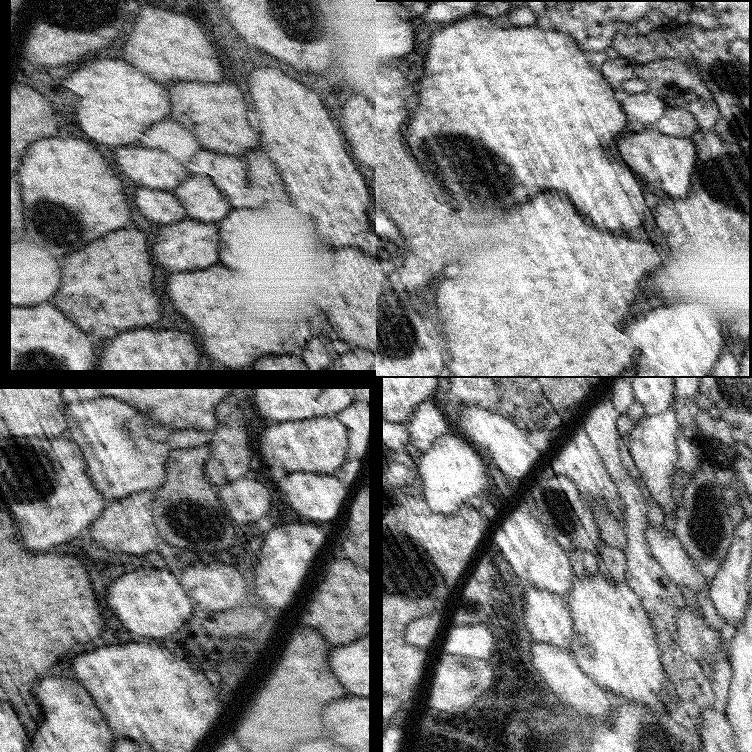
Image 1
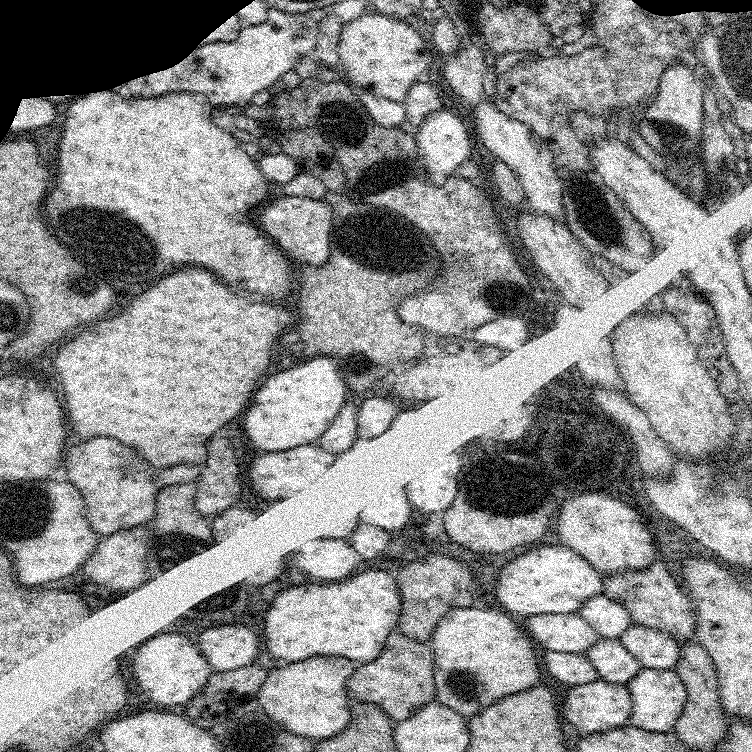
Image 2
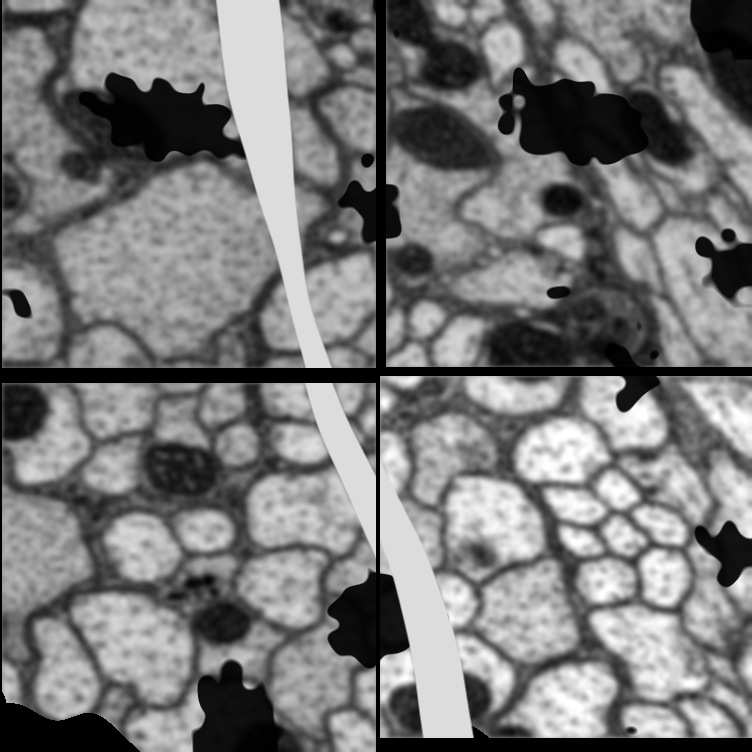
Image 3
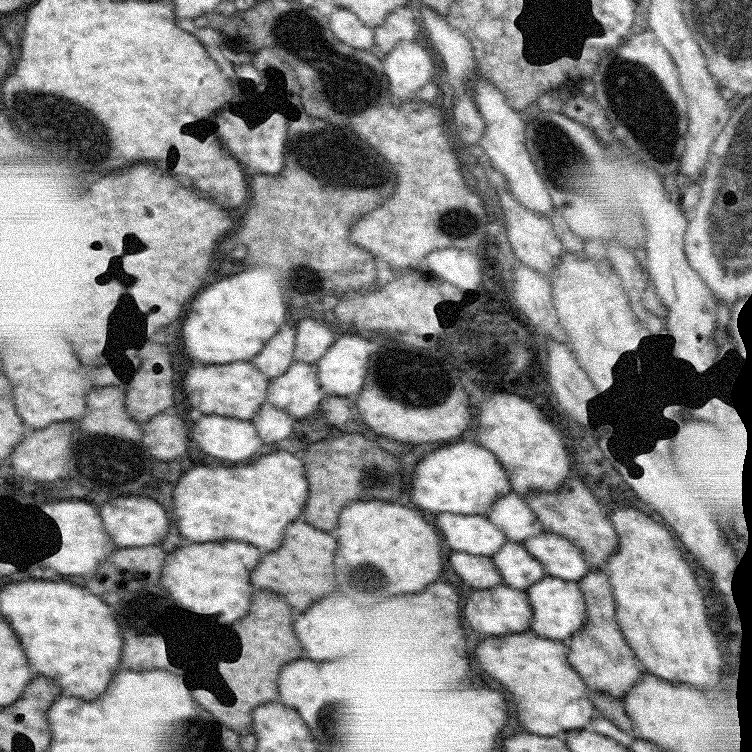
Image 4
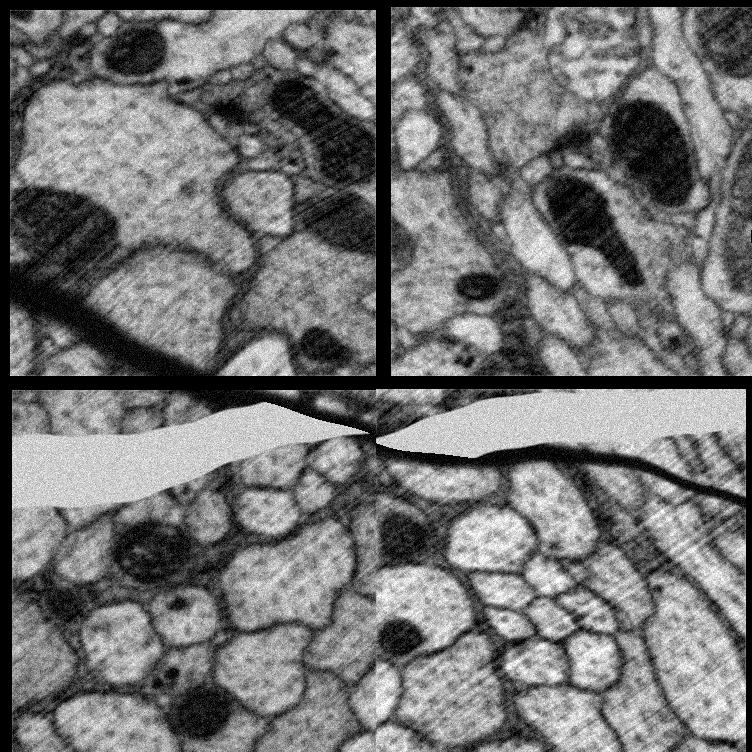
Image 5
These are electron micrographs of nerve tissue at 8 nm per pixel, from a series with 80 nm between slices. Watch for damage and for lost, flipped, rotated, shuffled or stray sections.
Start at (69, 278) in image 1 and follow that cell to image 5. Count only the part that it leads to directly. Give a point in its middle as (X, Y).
(455, 695)

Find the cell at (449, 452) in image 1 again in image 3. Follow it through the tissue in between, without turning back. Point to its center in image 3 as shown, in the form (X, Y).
(503, 45)

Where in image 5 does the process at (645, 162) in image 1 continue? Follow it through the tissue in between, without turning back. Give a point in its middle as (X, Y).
(262, 199)

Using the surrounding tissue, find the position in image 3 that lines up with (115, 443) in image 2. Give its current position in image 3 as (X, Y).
(113, 330)

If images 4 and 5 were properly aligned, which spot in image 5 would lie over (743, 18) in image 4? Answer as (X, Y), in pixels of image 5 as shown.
(741, 35)

